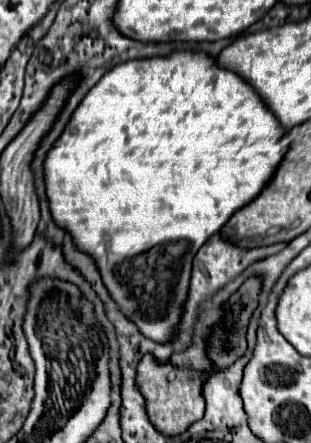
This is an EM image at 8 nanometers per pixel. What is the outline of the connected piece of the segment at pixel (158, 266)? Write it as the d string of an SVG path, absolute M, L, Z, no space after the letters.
M174 51L164 57L150 59L132 59L116 65L108 71L84 97L80 107L74 111L70 125L64 129L62 137L56 141L54 149L46 159L46 195L50 199L50 211L56 225L68 229L74 237L74 243L80 251L90 253L96 259L96 265L102 273L104 285L108 287L114 301L120 309L138 325L142 335L154 341L168 341L174 333L174 325L180 317L180 307L188 295L188 279L192 269L192 259L202 243L220 231L226 221L244 205L260 195L260 191L268 185L268 179L276 175L280 161L290 149L290 135L284 125L276 119L276 115L266 107L264 99L256 93L256 89L244 81L238 73L220 67L216 59L204 51Z

